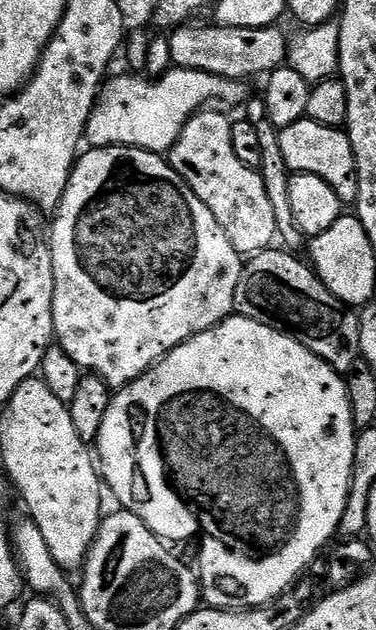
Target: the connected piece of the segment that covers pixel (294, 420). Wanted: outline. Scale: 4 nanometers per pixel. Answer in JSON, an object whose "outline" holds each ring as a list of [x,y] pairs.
{"outline":[[[232,316],[170,350],[156,366],[152,366],[128,386],[122,387],[112,397],[105,418],[101,420],[97,439],[97,466],[106,489],[115,493],[118,505],[136,514],[159,538],[174,544],[187,542],[199,534],[197,581],[202,601],[208,607],[217,610],[250,610],[257,606],[268,606],[291,589],[308,573],[307,566],[314,564],[319,550],[326,551],[327,541],[338,535],[355,467],[353,456],[356,433],[344,375],[338,374],[332,366],[325,364],[325,360],[309,352],[309,348],[297,344],[297,340],[265,324],[257,324],[257,320]]]}

